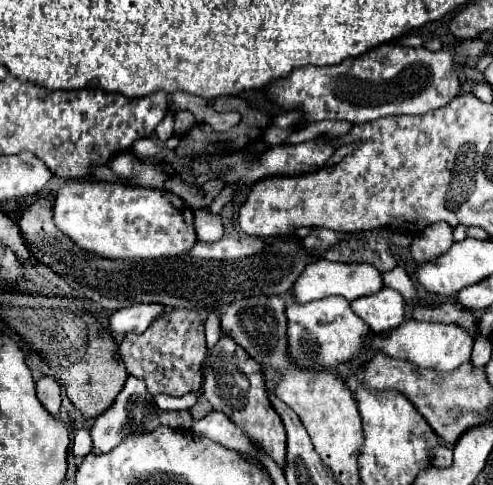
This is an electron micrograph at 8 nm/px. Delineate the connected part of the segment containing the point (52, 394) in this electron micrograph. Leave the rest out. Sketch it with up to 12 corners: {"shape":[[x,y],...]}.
{"shape":[[55,379],[37,381],[37,399],[51,413],[59,415],[61,391]]}

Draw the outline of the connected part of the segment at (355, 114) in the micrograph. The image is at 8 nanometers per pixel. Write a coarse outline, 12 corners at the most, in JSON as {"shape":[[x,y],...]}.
{"shape":[[379,45],[269,85],[309,121],[421,115],[459,95],[447,51]]}

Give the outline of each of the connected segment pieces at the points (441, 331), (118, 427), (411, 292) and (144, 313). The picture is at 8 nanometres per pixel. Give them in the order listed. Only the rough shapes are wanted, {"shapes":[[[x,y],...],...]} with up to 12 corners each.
{"shapes":[[[409,319],[365,347],[419,369],[455,371],[475,337],[457,323]],[[129,377],[89,429],[103,455],[131,433],[191,427],[189,411],[163,411]],[[401,265],[383,273],[385,287],[399,291],[407,304],[417,291]],[[129,305],[109,319],[113,335],[143,333],[163,307]]]}

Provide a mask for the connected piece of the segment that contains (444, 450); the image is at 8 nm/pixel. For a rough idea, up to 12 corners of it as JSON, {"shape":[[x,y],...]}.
{"shape":[[445,445],[433,449],[435,467],[451,467],[453,451]]}

